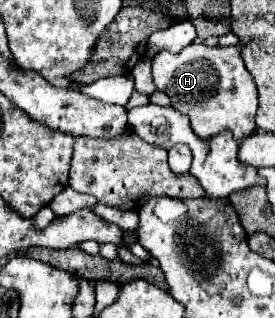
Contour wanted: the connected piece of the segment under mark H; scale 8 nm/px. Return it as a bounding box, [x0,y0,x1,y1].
[152,44,258,142]

